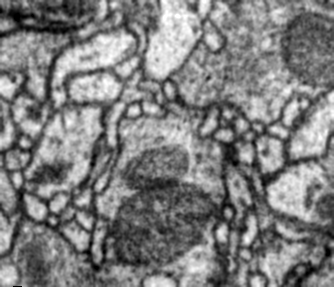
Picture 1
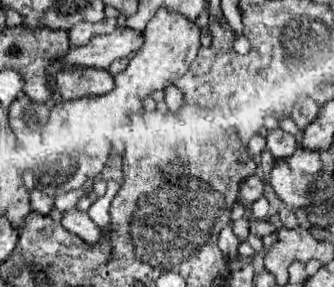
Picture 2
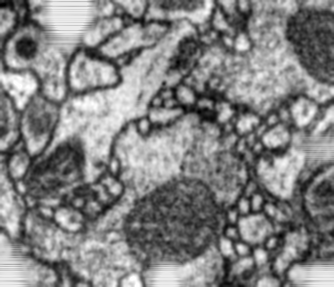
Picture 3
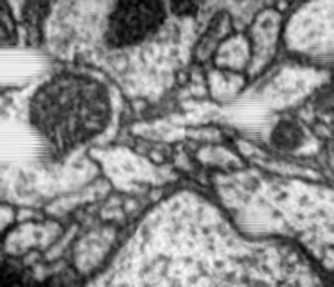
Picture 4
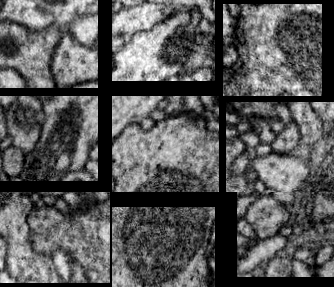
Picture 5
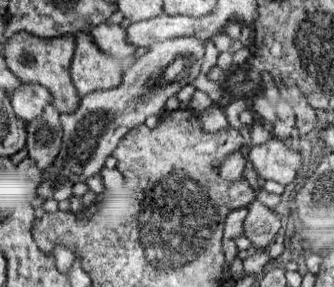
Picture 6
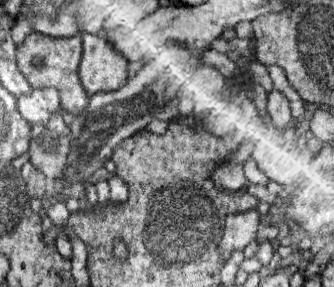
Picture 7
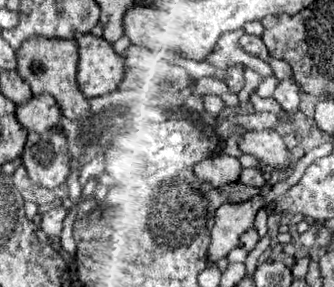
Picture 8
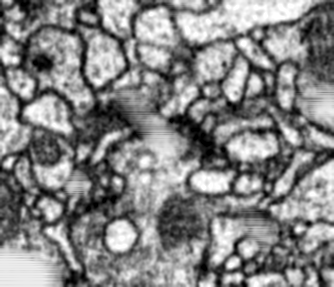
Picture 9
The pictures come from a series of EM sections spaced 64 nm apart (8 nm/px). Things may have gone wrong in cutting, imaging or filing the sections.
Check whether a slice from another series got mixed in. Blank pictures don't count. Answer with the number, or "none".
4

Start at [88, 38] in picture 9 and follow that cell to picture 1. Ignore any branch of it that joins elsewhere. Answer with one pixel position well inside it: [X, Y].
[92, 88]

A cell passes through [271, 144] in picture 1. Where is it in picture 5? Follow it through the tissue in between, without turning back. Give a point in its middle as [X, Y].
[285, 143]

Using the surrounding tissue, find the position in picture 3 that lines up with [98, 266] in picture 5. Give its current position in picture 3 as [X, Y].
[96, 266]

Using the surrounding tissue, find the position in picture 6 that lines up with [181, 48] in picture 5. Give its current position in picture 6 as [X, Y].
[191, 60]

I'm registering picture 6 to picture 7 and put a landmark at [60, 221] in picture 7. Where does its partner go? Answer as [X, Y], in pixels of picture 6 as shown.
[56, 219]

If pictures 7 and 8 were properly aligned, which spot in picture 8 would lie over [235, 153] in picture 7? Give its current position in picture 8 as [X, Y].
[231, 143]

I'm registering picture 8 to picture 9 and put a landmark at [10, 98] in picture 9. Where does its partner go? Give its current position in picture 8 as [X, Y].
[8, 105]

